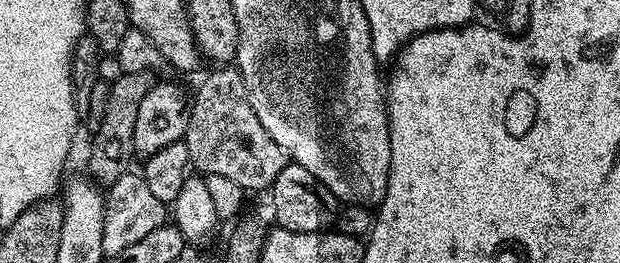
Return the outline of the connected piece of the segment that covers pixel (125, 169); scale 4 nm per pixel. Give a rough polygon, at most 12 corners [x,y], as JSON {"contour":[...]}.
{"contour":[[148,70],[109,83],[92,135],[88,177],[108,188],[135,159],[135,115],[151,92]]}

